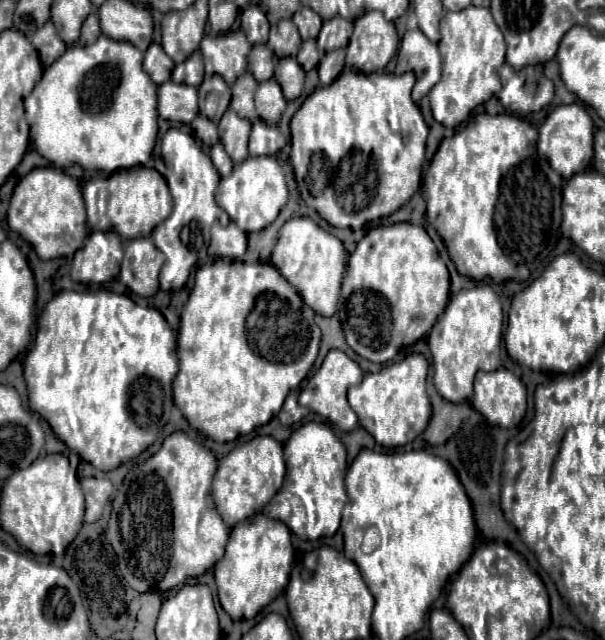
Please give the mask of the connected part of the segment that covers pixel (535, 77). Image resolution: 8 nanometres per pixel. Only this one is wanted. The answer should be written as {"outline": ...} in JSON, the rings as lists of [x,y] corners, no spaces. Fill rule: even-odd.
{"outline":[[[503,64],[497,70],[499,80],[503,84],[497,96],[509,112],[531,114],[551,104],[555,96],[555,86],[553,80],[545,76],[543,68],[543,64],[531,64],[521,70],[515,70],[509,64]]]}

